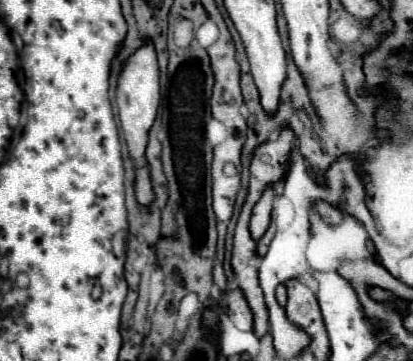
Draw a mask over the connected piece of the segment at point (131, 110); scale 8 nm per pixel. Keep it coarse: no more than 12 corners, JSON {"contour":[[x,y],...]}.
{"contour":[[152,41],[122,65],[116,103],[136,165],[136,197],[154,199],[146,139],[160,105]]}

